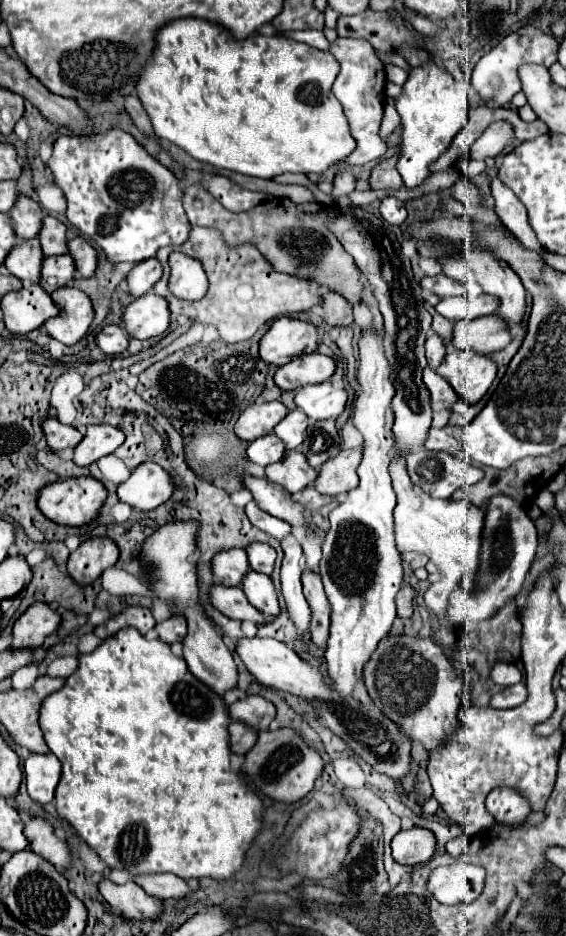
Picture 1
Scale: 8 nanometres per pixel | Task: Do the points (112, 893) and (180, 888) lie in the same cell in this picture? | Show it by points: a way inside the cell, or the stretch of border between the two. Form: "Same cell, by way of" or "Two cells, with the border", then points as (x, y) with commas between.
Two cells, with the border (132, 880), (137, 885), (140, 885), (145, 890), (145, 893), (148, 893), (150, 896), (157, 897), (157, 899), (161, 900), (162, 902)

